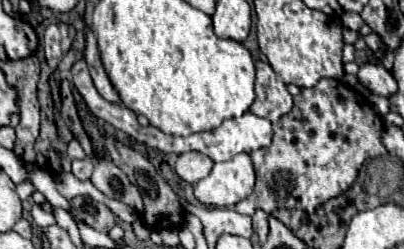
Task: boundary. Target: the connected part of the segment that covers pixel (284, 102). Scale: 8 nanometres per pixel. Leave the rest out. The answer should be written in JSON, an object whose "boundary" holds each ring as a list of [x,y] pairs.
{"boundary":[[[255,61],[255,73],[255,101],[249,111],[277,123],[279,117],[291,111],[293,97],[269,63]]]}

